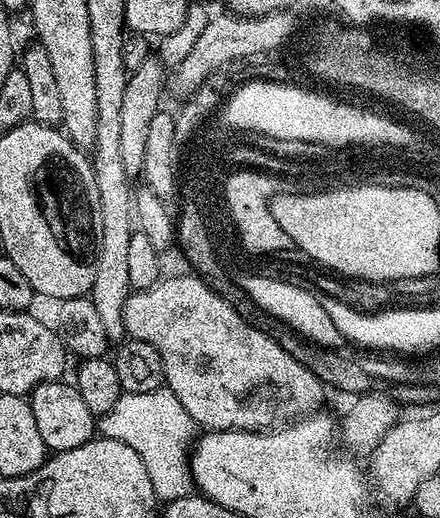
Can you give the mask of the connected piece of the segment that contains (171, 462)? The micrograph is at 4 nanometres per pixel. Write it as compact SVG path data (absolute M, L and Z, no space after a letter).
M162 386L147 390L147 394L124 393L107 414L99 417L99 432L106 440L118 440L131 446L131 450L143 458L158 501L168 502L190 495L194 483L189 474L188 455L195 440L195 425L191 414L183 410L183 402L175 398L170 388Z

